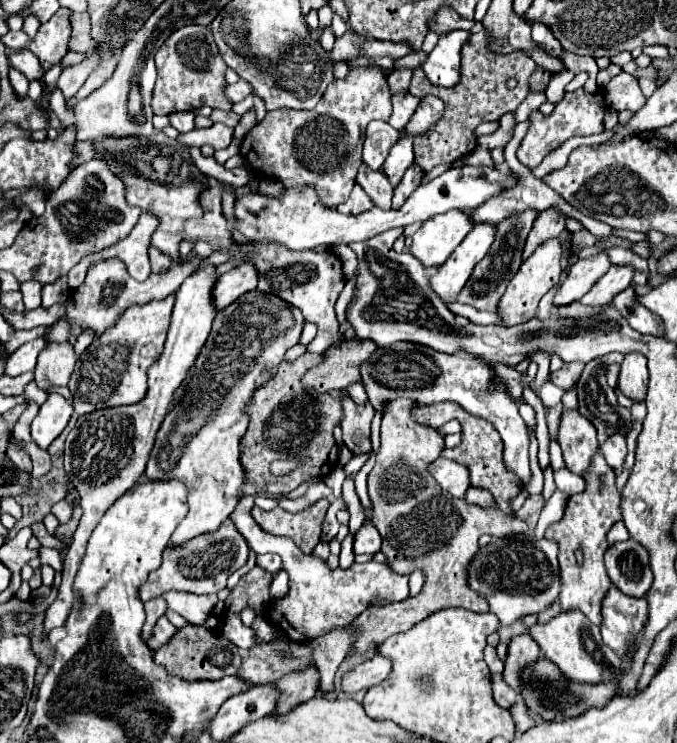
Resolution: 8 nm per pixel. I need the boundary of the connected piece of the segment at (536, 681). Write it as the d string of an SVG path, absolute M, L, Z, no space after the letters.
M540 657L534 665L524 667L522 673L520 673L520 681L522 681L522 699L524 699L524 705L526 705L526 701L538 701L540 705L544 705L548 709L560 711L564 717L580 717L590 707L602 709L618 693L618 685L610 683L610 681L608 683L600 683L600 685L576 683L576 681L564 677L560 673L560 669L552 661L544 659L544 657Z

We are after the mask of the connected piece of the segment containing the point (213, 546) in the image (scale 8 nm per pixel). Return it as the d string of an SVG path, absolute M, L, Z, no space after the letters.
M226 519L220 529L212 531L212 533L204 533L198 535L174 549L166 549L164 551L164 559L162 565L152 571L146 579L146 583L138 589L140 591L140 599L148 601L154 599L170 589L178 589L178 591L190 591L190 593L198 593L198 595L210 595L210 593L218 593L220 589L226 587L226 579L246 563L248 559L248 545L244 541L244 537L234 529L234 523L230 519Z

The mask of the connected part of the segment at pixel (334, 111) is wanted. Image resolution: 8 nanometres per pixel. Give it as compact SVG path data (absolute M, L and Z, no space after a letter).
M380 67L350 69L346 79L336 79L328 85L326 93L312 111L278 109L268 113L258 125L244 137L240 155L246 165L254 165L256 171L290 181L290 169L302 169L298 181L310 181L322 203L336 207L346 201L356 175L362 165L362 131L374 119L388 121L392 115L392 95L388 81Z

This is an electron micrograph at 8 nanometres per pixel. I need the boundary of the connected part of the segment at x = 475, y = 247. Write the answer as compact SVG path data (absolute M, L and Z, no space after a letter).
M474 225L474 229L454 249L454 253L446 259L446 263L440 265L436 273L432 271L430 287L446 305L456 301L474 265L488 253L492 241L494 241L494 225Z

